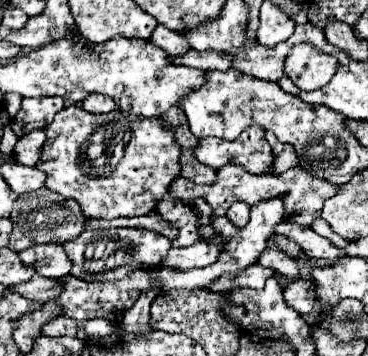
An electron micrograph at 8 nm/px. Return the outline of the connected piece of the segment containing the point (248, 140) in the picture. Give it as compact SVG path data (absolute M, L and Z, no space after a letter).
M249 126L235 142L203 138L195 148L195 156L213 170L225 164L239 164L251 174L271 174L267 172L271 168L271 148L265 140L265 130L259 126Z

